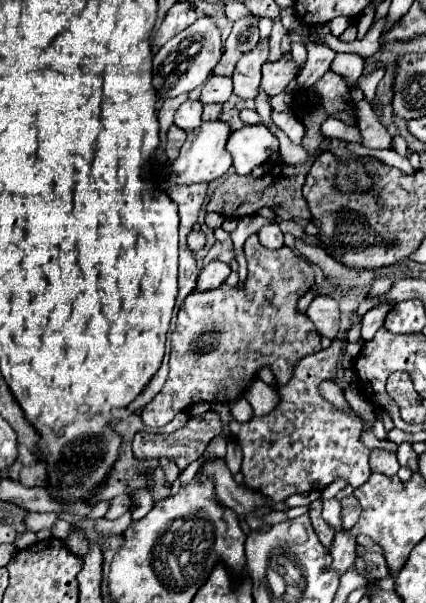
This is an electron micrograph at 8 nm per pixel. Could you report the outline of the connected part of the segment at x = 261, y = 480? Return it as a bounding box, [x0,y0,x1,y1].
[230,339,370,503]

